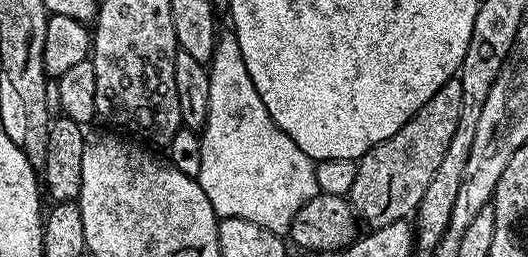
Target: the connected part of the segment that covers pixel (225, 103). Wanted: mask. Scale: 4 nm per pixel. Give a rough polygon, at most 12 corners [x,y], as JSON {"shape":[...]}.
{"shape":[[236,33],[207,68],[203,167],[218,218],[288,234],[316,164],[266,111]]}

